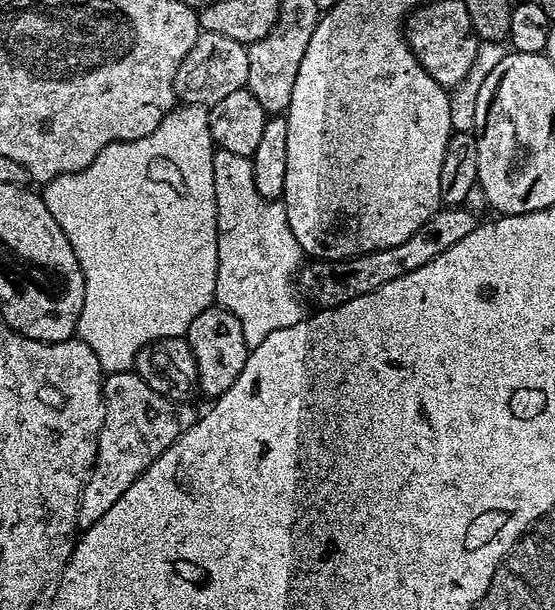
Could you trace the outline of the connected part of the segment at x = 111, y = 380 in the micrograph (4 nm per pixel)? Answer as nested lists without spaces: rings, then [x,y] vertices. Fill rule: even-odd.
[[[136,372],[110,374],[104,379],[101,397],[105,399],[105,415],[101,431],[97,437],[97,455],[93,461],[93,471],[85,482],[85,487],[77,509],[78,531],[91,528],[131,484],[145,471],[160,454],[181,434],[183,421],[178,403],[167,400],[147,388]]]

